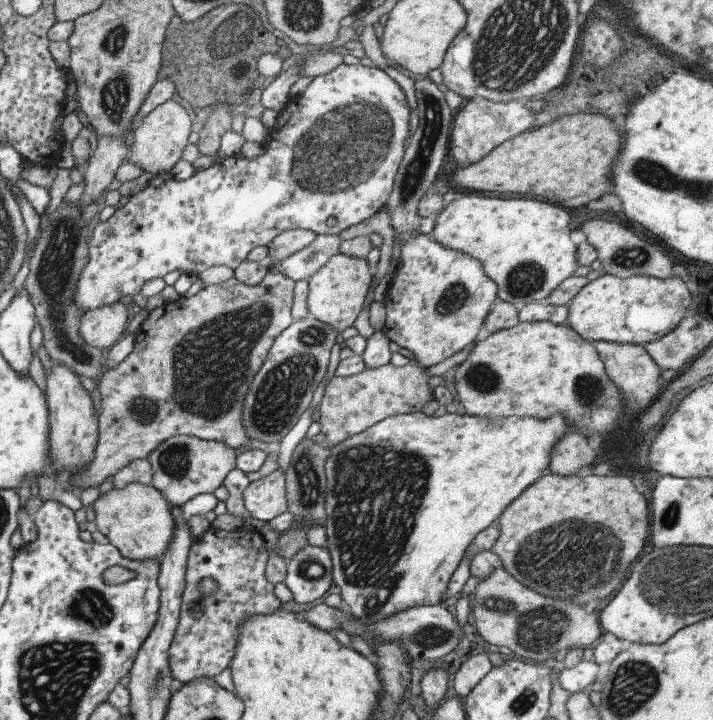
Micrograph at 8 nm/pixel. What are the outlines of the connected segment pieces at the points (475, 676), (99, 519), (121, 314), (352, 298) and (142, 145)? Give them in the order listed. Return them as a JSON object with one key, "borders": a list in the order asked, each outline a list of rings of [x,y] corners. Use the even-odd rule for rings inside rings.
{"borders":[[[[483,652],[470,656],[458,665],[452,681],[455,694],[463,699],[473,686],[489,672],[491,663]]],[[[139,482],[128,483],[122,488],[113,486],[99,494],[90,507],[90,517],[96,530],[127,560],[160,560],[175,532],[168,502],[150,484]]],[[[120,302],[100,306],[82,314],[79,322],[79,338],[87,346],[93,346],[104,353],[112,347],[127,324],[127,310]]],[[[335,254],[331,256],[313,276],[308,278],[308,294],[306,307],[309,316],[324,325],[331,326],[335,334],[340,334],[349,326],[353,326],[357,314],[363,306],[371,276],[366,259]]],[[[171,99],[148,112],[133,129],[131,150],[127,154],[126,161],[153,176],[157,173],[169,173],[175,162],[181,158],[183,148],[188,144],[187,136],[191,123],[188,114],[188,111],[171,102]]]]}

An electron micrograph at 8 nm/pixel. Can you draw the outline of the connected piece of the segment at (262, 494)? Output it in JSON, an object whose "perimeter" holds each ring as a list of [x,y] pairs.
{"perimeter":[[[277,468],[262,478],[248,482],[241,492],[241,504],[247,516],[265,523],[287,513],[283,471]]]}

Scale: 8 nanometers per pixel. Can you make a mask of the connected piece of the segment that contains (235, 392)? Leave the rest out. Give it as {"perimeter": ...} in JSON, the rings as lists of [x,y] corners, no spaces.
{"perimeter":[[[307,229],[285,230],[279,234],[272,243],[272,252],[265,261],[266,273],[259,284],[247,286],[232,276],[222,283],[201,287],[189,298],[181,296],[147,313],[135,332],[131,352],[115,368],[101,372],[95,383],[100,394],[101,408],[97,418],[97,442],[91,462],[69,478],[69,484],[76,495],[87,488],[99,486],[133,460],[146,458],[170,436],[187,435],[203,440],[217,440],[233,450],[245,448],[249,438],[241,424],[241,404],[249,382],[263,364],[275,337],[292,321],[290,308],[294,282],[269,268],[311,244],[316,235]]]}

